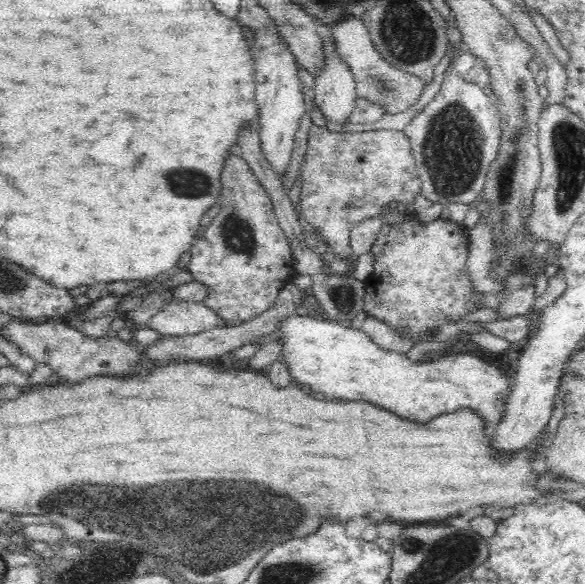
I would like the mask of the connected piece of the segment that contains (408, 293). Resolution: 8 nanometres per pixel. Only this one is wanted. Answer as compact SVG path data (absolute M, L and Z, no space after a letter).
M414 213L403 223L390 226L383 223L380 233L371 249L374 257L374 272L367 277L363 311L370 317L378 317L382 323L387 323L398 333L411 337L411 341L418 341L418 337L426 331L434 331L438 325L454 323L462 319L466 313L478 309L474 306L474 290L470 274L468 274L468 243L469 232L462 224L453 220L437 218L429 223L416 219Z

